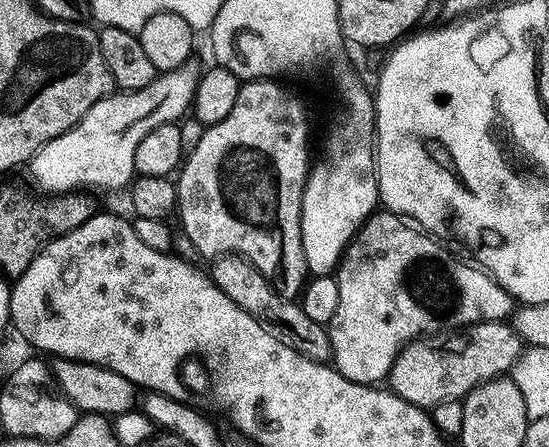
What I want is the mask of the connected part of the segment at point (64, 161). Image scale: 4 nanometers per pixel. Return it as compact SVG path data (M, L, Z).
M191 62L161 73L140 90L115 90L100 98L79 124L52 138L52 142L30 159L28 171L34 175L34 184L42 191L39 193L74 194L86 188L99 188L102 192L125 189L136 176L134 155L141 140L156 130L156 126L181 121L191 111L200 75L196 64Z

